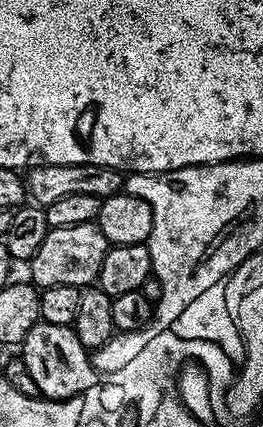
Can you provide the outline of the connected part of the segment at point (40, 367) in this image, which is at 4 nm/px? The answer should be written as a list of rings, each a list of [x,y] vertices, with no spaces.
[[[38,322],[34,329],[30,329],[30,333],[26,333],[22,350],[26,369],[30,369],[30,377],[34,377],[34,385],[38,385],[43,398],[57,401],[74,399],[83,396],[91,387],[97,386],[98,372],[92,366],[89,348],[84,347],[82,341],[78,341],[71,326]]]

